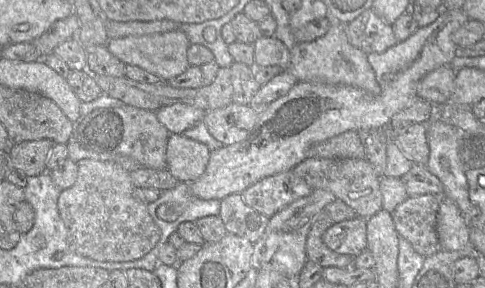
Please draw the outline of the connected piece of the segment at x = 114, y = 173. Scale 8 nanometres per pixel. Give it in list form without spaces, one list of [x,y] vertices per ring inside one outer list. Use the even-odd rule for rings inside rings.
[[[85,158],[78,163],[75,184],[58,197],[58,211],[68,232],[68,245],[80,256],[100,262],[127,262],[142,258],[159,242],[161,231],[150,216],[147,205],[134,197],[130,172],[113,161]]]

